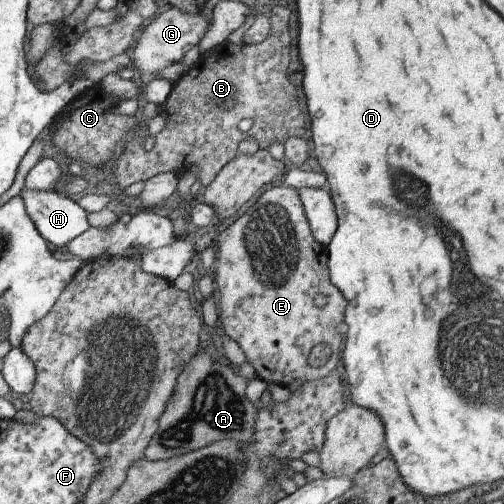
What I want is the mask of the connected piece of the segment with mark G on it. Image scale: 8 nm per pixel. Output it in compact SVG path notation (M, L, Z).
M168 5L159 11L149 22L142 26L139 38L132 47L131 60L138 74L144 72L159 72L167 66L171 66L173 62L177 62L183 58L183 54L187 52L201 36L209 30L209 25L199 14L191 15L183 14Z

